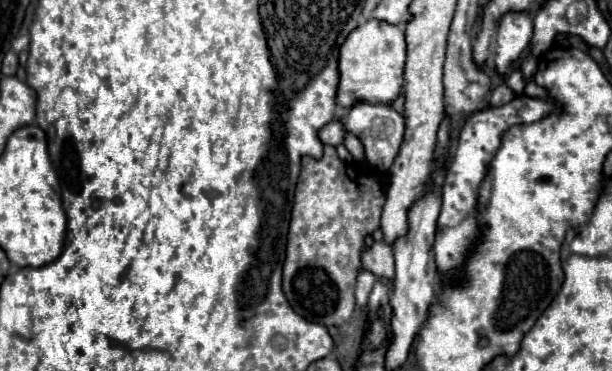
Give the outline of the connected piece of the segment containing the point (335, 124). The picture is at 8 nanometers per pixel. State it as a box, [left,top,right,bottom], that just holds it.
[318,121,344,147]

